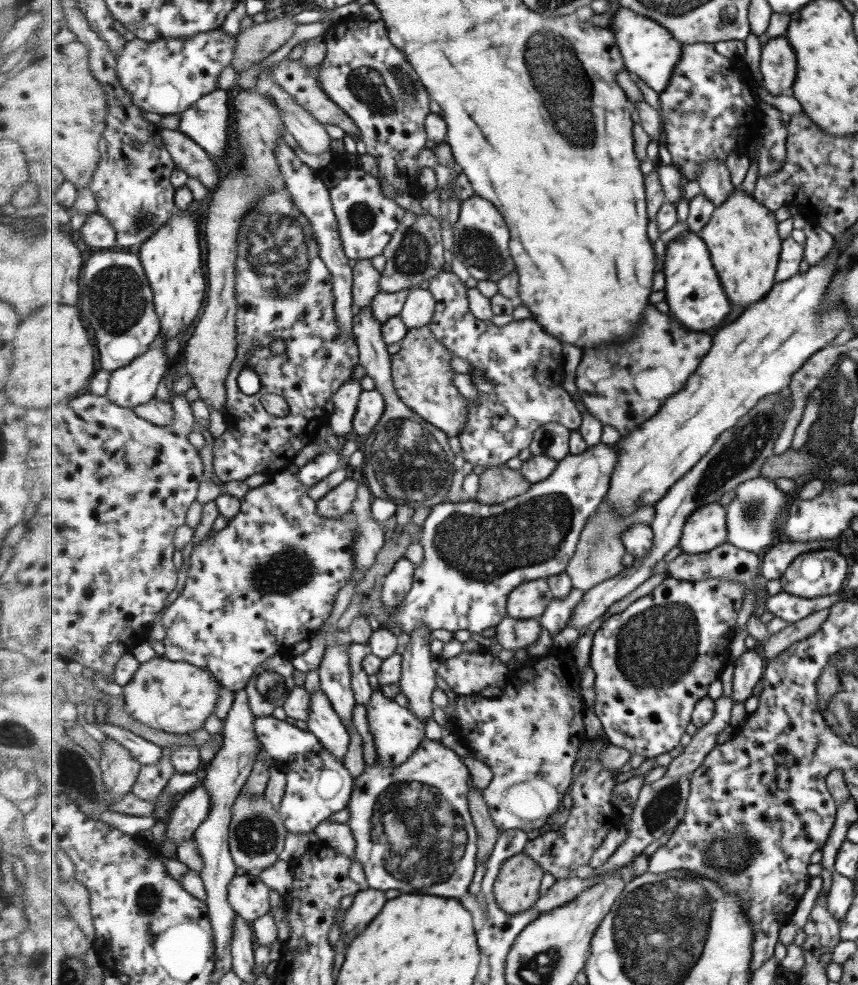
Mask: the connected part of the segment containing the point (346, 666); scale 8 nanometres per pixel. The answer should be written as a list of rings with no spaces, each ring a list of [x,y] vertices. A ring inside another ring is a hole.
[[[351,642],[344,646],[327,648],[326,655],[317,670],[320,676],[320,688],[331,699],[347,730],[352,726],[351,718],[354,717],[354,708],[358,703],[352,687],[353,675],[348,653],[350,646]]]

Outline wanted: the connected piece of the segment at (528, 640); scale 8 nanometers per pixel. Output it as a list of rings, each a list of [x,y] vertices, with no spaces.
[[[512,616],[505,617],[495,631],[496,640],[505,650],[526,648],[537,642],[541,634],[542,624],[539,619],[521,619]]]

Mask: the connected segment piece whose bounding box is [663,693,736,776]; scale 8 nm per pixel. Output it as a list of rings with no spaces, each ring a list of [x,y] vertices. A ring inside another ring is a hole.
[[[732,693],[716,700],[713,720],[691,736],[691,742],[678,757],[673,759],[663,776],[691,775],[705,762],[706,756],[719,743],[718,734],[729,726],[731,710],[735,703],[736,700],[732,697]]]

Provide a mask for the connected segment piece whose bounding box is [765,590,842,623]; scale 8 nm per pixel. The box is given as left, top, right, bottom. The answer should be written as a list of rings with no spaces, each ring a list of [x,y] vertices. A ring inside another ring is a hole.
[[[781,590],[775,595],[768,595],[765,601],[766,608],[775,617],[783,618],[789,622],[799,622],[812,612],[825,610],[840,602],[841,596],[838,593],[817,598],[803,598]]]

